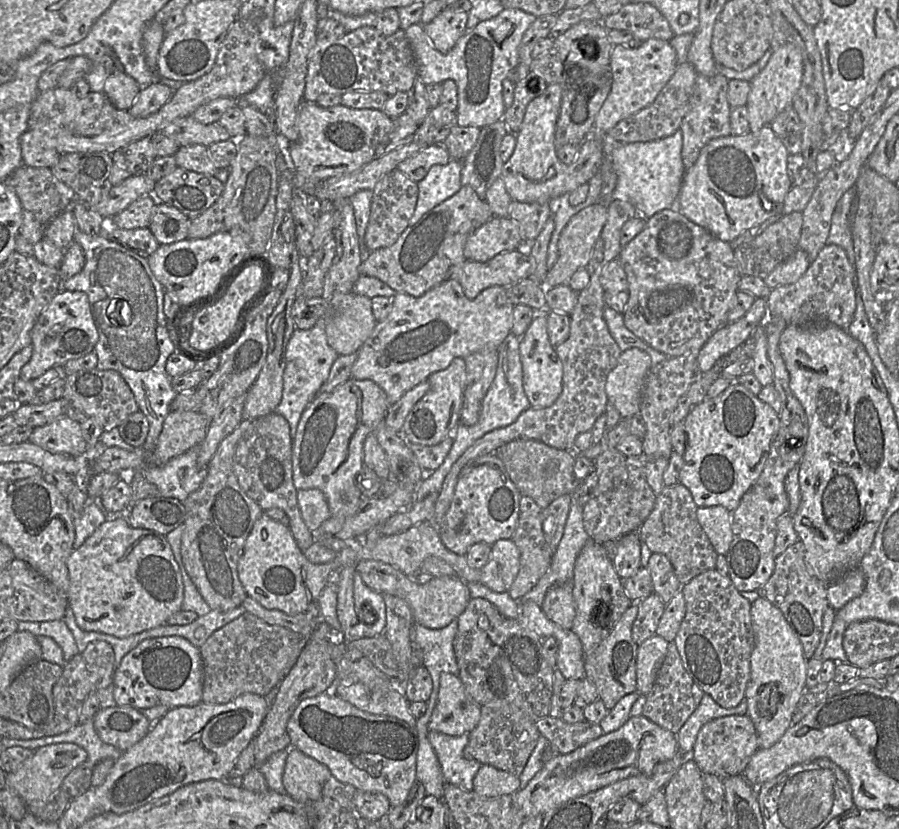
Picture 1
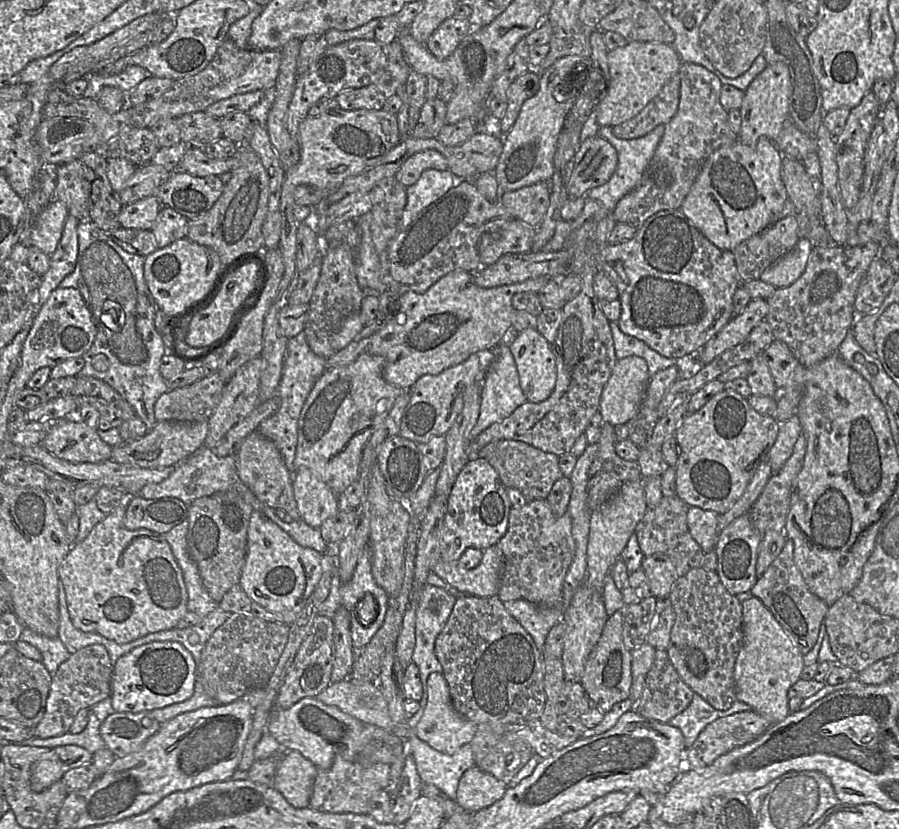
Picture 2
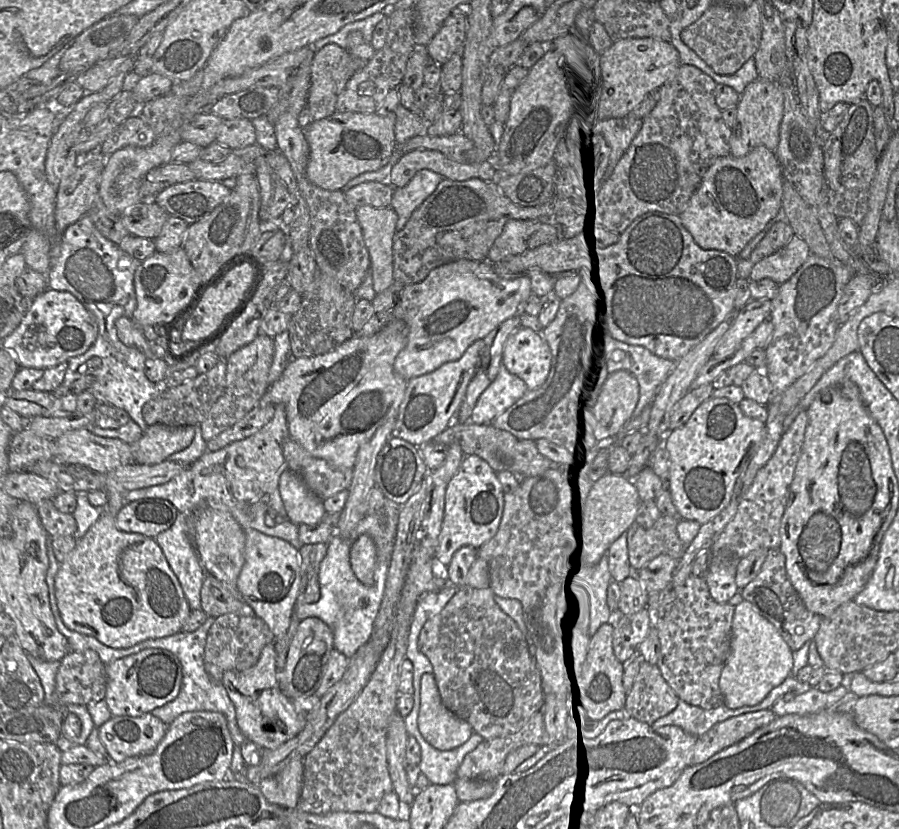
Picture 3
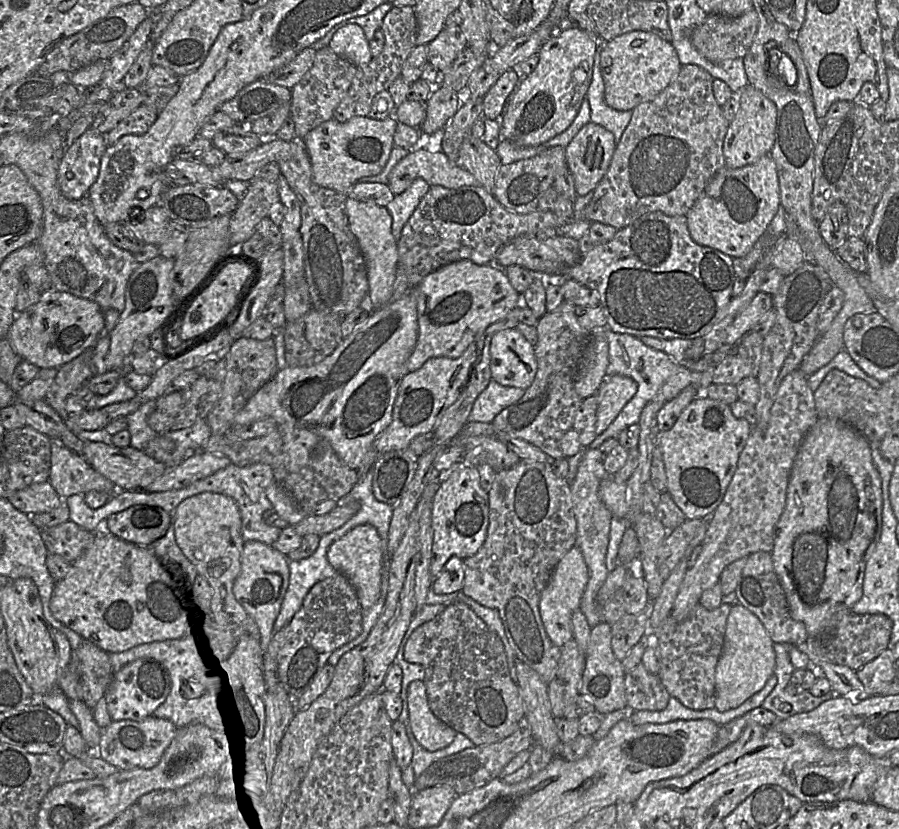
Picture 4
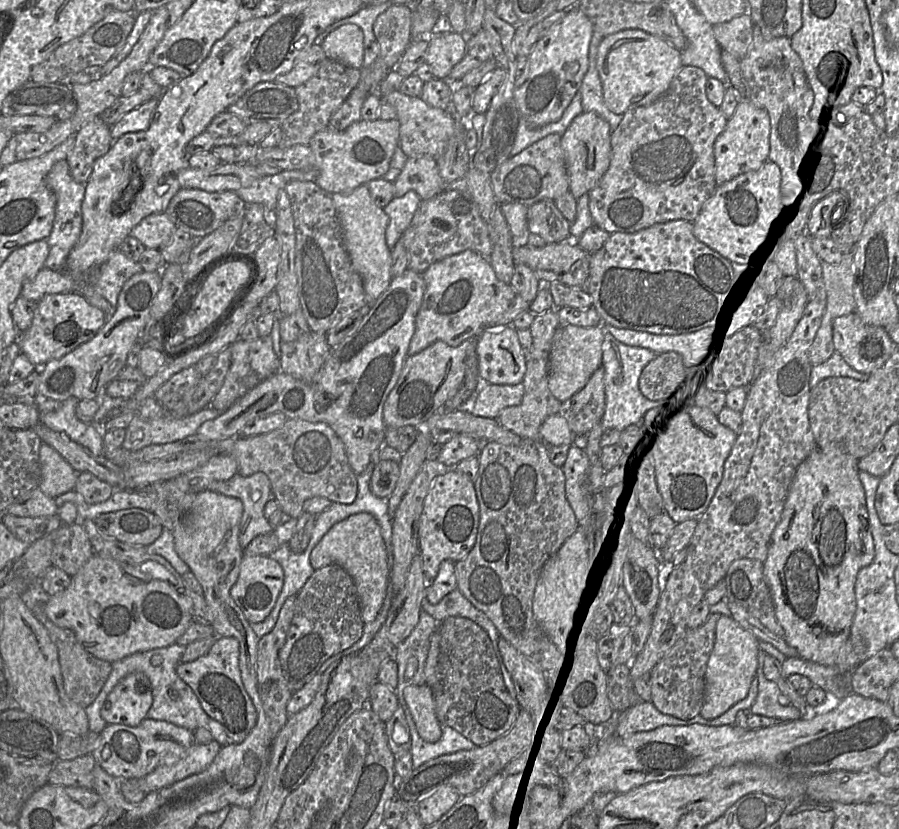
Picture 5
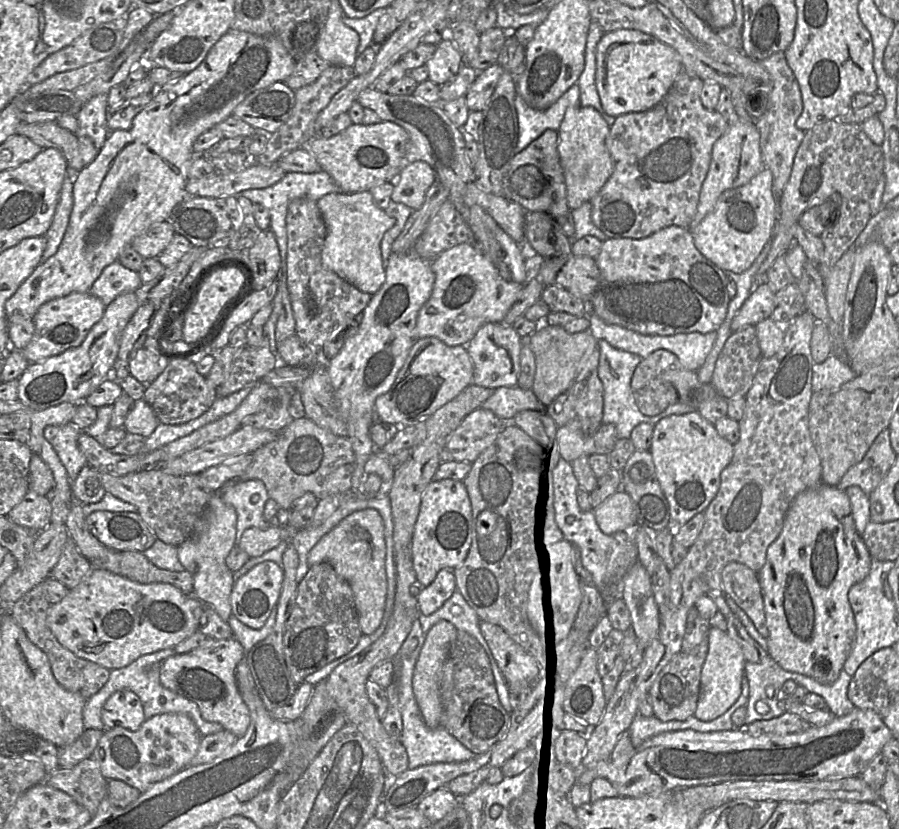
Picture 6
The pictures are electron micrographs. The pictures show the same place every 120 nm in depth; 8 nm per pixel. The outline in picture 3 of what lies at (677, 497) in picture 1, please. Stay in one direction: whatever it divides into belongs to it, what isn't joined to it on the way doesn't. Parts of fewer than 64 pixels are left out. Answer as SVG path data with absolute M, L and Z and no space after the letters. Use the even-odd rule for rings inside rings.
M661 515L650 528L636 521L627 530L629 563L639 570L658 555L667 554L679 561L686 551L677 526L681 518Z

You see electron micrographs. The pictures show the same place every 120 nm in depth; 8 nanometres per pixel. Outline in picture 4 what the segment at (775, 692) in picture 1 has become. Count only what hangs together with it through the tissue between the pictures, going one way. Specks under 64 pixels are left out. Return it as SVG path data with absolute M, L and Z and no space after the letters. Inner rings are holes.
M741 604L732 606L727 619L724 646L716 666L715 709L720 712L737 708L760 691L774 674L776 653L774 641L759 618Z

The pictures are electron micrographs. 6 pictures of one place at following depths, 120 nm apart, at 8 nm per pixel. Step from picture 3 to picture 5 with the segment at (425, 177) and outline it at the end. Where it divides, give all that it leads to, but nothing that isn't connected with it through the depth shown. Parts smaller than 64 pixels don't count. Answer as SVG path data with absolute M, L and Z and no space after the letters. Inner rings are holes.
M410 190L401 197L394 196L391 202L383 208L389 217L386 228L386 243L391 250L408 228L420 202L419 195Z

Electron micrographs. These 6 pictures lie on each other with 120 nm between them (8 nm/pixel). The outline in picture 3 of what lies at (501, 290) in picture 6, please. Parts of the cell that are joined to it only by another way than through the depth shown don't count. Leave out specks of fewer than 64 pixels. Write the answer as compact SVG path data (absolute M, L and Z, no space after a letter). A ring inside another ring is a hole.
M461 259L433 269L423 281L403 288L399 304L393 311L393 319L403 320L408 328L407 343L393 364L395 372L408 381L460 359L472 343L483 339L508 319L516 317L518 306L530 295L529 277L502 278L486 261Z

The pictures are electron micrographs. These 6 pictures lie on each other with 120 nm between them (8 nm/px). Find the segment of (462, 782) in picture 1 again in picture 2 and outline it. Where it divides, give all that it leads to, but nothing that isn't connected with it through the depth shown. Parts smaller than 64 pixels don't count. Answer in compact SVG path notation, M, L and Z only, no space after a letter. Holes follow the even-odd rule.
M414 734L407 739L407 756L411 756L414 759L417 772L424 785L434 785L452 799L455 798L462 775L475 765L470 743L461 746L453 754L447 754L435 750Z

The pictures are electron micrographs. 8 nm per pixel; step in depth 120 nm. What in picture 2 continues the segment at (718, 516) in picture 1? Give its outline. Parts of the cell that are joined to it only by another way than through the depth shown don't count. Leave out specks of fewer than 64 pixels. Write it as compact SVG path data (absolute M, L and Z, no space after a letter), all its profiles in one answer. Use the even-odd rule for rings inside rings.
M696 506L688 509L689 532L705 553L714 550L718 541L718 516L719 514L712 510L703 510Z

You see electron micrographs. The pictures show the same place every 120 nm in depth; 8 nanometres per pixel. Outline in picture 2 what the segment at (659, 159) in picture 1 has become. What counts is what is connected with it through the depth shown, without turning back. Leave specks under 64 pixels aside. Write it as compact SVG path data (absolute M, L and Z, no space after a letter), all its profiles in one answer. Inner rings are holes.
M661 124L654 128L645 136L634 139L619 139L612 133L612 128L609 126L600 126L598 135L606 139L617 151L618 163L617 167L609 178L609 180L596 188L589 190L586 196L596 200L602 207L612 211L619 200L634 190L640 183L643 173L646 170L654 152L663 136L665 125Z

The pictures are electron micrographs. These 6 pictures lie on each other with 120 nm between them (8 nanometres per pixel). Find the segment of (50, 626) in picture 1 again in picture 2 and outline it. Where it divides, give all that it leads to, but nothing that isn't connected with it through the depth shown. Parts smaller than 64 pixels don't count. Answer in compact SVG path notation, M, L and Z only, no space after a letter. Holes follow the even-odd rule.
M24 626L20 638L39 649L42 654L41 661L52 675L71 655L58 636L47 637Z

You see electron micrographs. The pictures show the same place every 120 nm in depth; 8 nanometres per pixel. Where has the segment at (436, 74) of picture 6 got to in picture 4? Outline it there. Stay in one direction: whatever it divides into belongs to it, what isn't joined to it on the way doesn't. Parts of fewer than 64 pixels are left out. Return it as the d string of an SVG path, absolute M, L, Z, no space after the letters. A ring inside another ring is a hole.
M460 25L445 26L437 37L427 44L428 62L443 73L466 47L466 38Z

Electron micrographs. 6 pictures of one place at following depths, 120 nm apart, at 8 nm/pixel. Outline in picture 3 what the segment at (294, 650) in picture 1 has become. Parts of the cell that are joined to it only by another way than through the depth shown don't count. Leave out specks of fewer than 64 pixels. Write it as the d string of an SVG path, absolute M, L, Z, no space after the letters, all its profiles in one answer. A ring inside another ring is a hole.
M227 613L215 617L206 638L204 651L205 670L214 681L221 682L226 671L243 671L254 666L263 648L274 642L274 634L268 625L257 616Z

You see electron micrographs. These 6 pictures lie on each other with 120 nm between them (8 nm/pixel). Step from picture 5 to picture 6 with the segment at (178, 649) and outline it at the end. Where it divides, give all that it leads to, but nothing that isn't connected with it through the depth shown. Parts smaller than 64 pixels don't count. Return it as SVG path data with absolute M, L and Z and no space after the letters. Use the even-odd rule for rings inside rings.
M168 648L140 656L129 665L110 671L110 676L106 684L93 696L91 696L83 708L83 724L85 729L106 730L101 718L101 711L105 701L116 691L130 690L140 698L144 716L150 719L156 715L166 713L181 713L190 717L195 723L202 737L215 734L223 730L221 724L208 722L203 719L198 706L191 700L165 688L160 682L160 666L168 657L175 654L173 648Z

